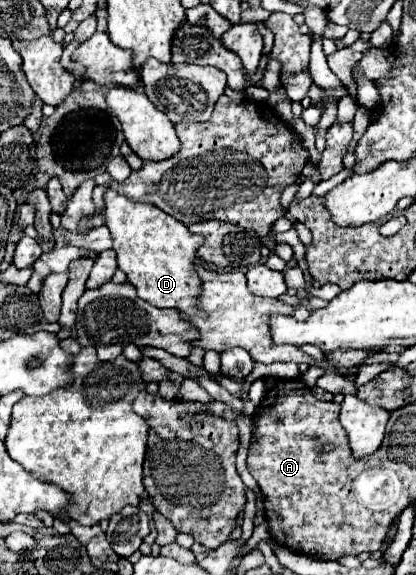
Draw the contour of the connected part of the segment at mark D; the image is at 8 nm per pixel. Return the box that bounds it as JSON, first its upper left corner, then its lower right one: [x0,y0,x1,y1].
[103,188,203,314]

